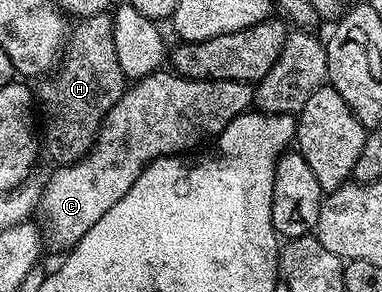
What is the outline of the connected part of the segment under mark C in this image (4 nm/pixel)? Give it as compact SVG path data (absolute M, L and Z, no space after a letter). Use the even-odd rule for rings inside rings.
M158 70L138 79L136 82L130 83L126 87L125 92L119 98L119 102L115 102L115 106L111 106L111 110L105 115L105 120L101 124L101 129L97 132L97 138L93 142L93 148L82 160L77 160L74 164L62 164L49 176L49 181L44 181L41 190L41 202L39 205L40 223L43 225L43 236L46 241L49 240L57 248L72 249L77 244L83 234L87 234L87 230L91 230L91 226L95 226L95 222L99 222L99 218L103 218L103 214L107 214L107 210L111 210L111 206L115 206L115 202L119 202L119 198L123 198L123 194L127 194L127 190L131 190L131 186L135 186L135 178L139 178L139 174L148 166L152 160L158 160L164 156L175 156L185 154L188 148L196 146L200 140L212 141L220 136L221 131L231 123L236 116L242 116L245 112L250 111L251 105L255 100L255 88L252 83L243 80L192 80L186 76L178 76L169 70Z

